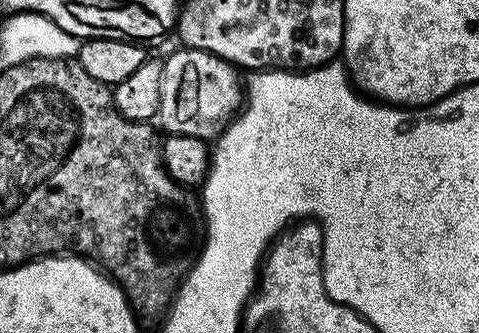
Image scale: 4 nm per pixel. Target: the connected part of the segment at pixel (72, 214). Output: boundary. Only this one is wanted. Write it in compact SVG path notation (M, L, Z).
M32 57L26 60L26 65L29 67L29 247L26 260L32 261L42 257L48 257L50 255L60 255L62 253L72 253L78 257L84 257L94 264L100 265L112 278L115 280L118 287L129 296L130 300L134 304L137 303L149 303L154 299L157 303L168 304L171 296L177 291L179 284L186 276L186 272L191 267L191 255L189 259L189 246L193 243L193 226L198 226L199 223L199 203L196 198L193 199L188 190L182 187L180 183L176 183L172 177L170 177L168 171L165 169L164 162L161 158L161 143L157 135L153 132L153 123L146 121L143 123L137 123L133 119L127 119L120 111L117 110L116 106L111 102L111 95L109 99L110 88L105 85L99 85L95 81L95 77L91 77L91 73L87 73L82 69L81 64L74 61L72 58L69 59L39 59L43 57Z

